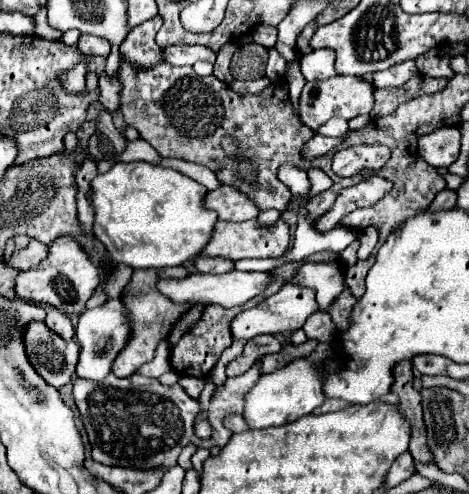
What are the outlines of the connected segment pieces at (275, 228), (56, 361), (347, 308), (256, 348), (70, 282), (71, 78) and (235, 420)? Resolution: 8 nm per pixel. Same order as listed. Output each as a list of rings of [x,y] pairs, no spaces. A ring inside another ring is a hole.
[[[248,220],[248,222],[216,222],[212,236],[208,240],[208,244],[202,248],[200,256],[208,256],[208,258],[228,258],[228,260],[240,260],[240,258],[280,258],[290,242],[290,230],[288,224],[278,220],[272,226],[258,226],[256,220]]]
[[[32,322],[24,336],[26,354],[36,372],[54,388],[70,382],[80,346],[74,340],[64,340],[52,332],[44,322]]]
[[[344,288],[342,296],[340,296],[340,302],[332,302],[332,308],[328,310],[328,314],[332,316],[332,320],[334,320],[338,330],[346,330],[348,328],[348,316],[352,312],[354,302],[356,302],[356,298],[352,296],[350,288]]]
[[[270,334],[256,336],[254,340],[250,340],[250,342],[246,344],[244,352],[242,352],[236,360],[232,360],[232,362],[228,364],[228,368],[226,368],[228,378],[234,378],[234,376],[244,374],[248,368],[254,366],[254,362],[256,362],[258,358],[262,358],[262,356],[266,356],[266,354],[280,352],[280,348],[282,348],[282,344],[280,344],[274,336],[270,336]]]
[[[64,236],[58,238],[54,244],[50,244],[50,256],[44,262],[18,274],[16,294],[26,300],[34,300],[58,308],[68,316],[80,316],[86,310],[86,302],[94,294],[98,284],[100,284],[98,268],[90,264],[90,258],[76,240]]]
[[[80,62],[80,64],[76,64],[76,66],[70,68],[70,70],[58,72],[58,80],[64,84],[64,88],[66,88],[68,92],[78,94],[78,92],[84,90],[84,84],[86,84],[86,72],[88,72],[86,64]]]
[[[228,414],[228,416],[224,418],[224,426],[226,426],[228,430],[232,430],[232,432],[244,432],[244,430],[248,430],[244,424],[246,424],[244,418],[242,418],[242,416],[236,416],[236,414]]]

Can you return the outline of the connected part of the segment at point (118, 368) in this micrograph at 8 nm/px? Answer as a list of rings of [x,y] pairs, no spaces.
[[[176,266],[176,268],[162,268],[162,270],[134,270],[134,276],[130,280],[130,284],[126,286],[126,296],[124,296],[124,306],[128,308],[130,316],[132,316],[132,338],[128,342],[128,346],[118,354],[118,358],[112,364],[112,372],[120,378],[128,378],[132,376],[142,364],[150,362],[154,358],[154,348],[158,344],[158,340],[166,334],[166,330],[170,328],[170,320],[172,318],[180,318],[184,308],[176,306],[170,298],[162,296],[156,290],[156,280],[158,278],[166,278],[166,276],[174,276],[174,278],[184,278],[188,276],[186,268]]]

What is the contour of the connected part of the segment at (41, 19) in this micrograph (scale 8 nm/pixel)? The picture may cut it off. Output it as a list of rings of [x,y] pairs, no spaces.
[[[40,8],[40,12],[36,12],[36,16],[32,16],[32,20],[34,20],[34,36],[46,38],[46,40],[60,40],[62,32],[56,32],[56,30],[48,28],[44,8]]]

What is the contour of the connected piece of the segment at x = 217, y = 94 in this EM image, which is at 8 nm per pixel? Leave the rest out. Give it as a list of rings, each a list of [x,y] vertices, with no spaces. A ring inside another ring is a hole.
[[[160,62],[154,68],[136,70],[130,64],[120,64],[120,80],[122,80],[122,114],[126,126],[132,126],[140,132],[140,136],[152,144],[160,156],[166,158],[180,158],[186,162],[202,164],[210,168],[220,184],[228,184],[232,188],[240,188],[242,180],[236,178],[236,162],[230,160],[222,148],[220,140],[222,136],[230,134],[240,140],[244,156],[248,156],[252,162],[258,164],[258,188],[252,188],[252,184],[244,182],[246,188],[250,188],[250,200],[258,206],[258,210],[278,210],[284,212],[290,202],[290,190],[276,178],[278,166],[292,162],[298,168],[308,170],[310,166],[322,168],[332,180],[334,186],[326,192],[320,192],[314,196],[314,200],[308,204],[310,220],[316,222],[318,216],[328,212],[342,188],[353,186],[361,182],[361,178],[371,174],[364,170],[362,174],[356,174],[347,178],[338,178],[332,172],[332,158],[334,152],[340,148],[330,150],[328,154],[304,160],[302,148],[312,138],[312,130],[300,122],[300,118],[294,116],[292,104],[288,98],[286,84],[272,82],[264,92],[254,96],[240,96],[236,94],[228,84],[220,82],[216,76],[198,76],[192,66],[172,66],[168,62]]]

